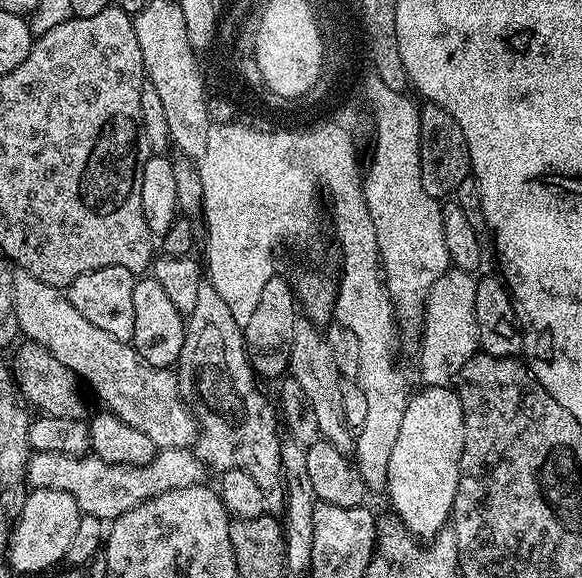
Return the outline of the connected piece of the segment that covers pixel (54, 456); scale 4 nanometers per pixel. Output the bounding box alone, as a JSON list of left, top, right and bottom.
[26,449,208,523]

